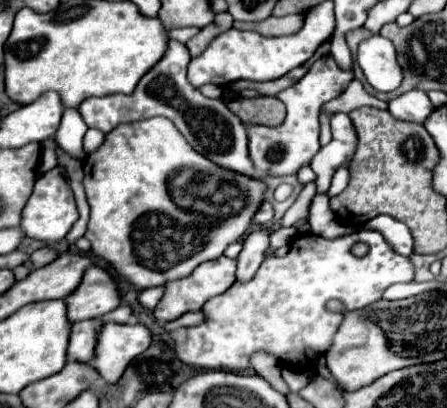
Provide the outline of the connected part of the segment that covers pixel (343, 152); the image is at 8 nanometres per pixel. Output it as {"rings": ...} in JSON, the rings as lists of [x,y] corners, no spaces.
{"rings":[[[335,113],[331,119],[331,131],[333,131],[331,143],[321,147],[319,153],[311,159],[311,169],[317,175],[315,183],[319,193],[325,193],[329,189],[333,173],[341,165],[347,165],[357,151],[357,133],[349,115]]]}

